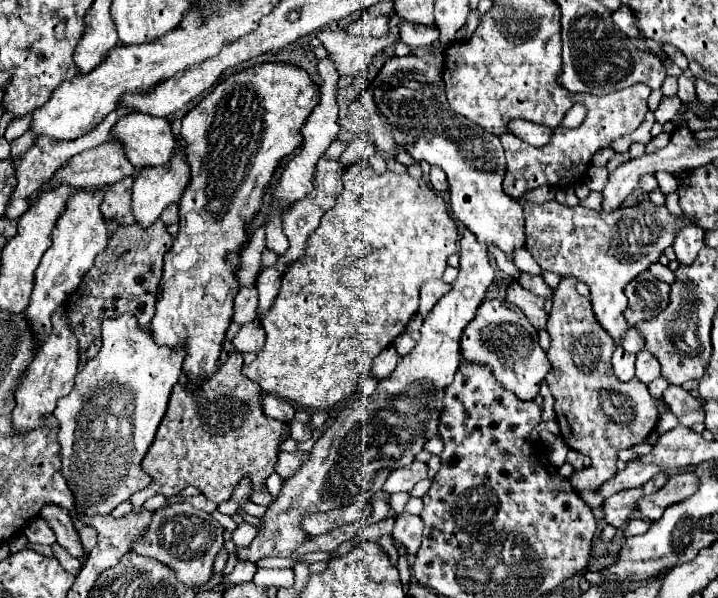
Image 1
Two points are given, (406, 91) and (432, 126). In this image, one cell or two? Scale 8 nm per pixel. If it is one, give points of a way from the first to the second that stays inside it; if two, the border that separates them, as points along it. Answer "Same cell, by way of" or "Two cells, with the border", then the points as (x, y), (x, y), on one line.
Same cell, by way of (417, 111)

